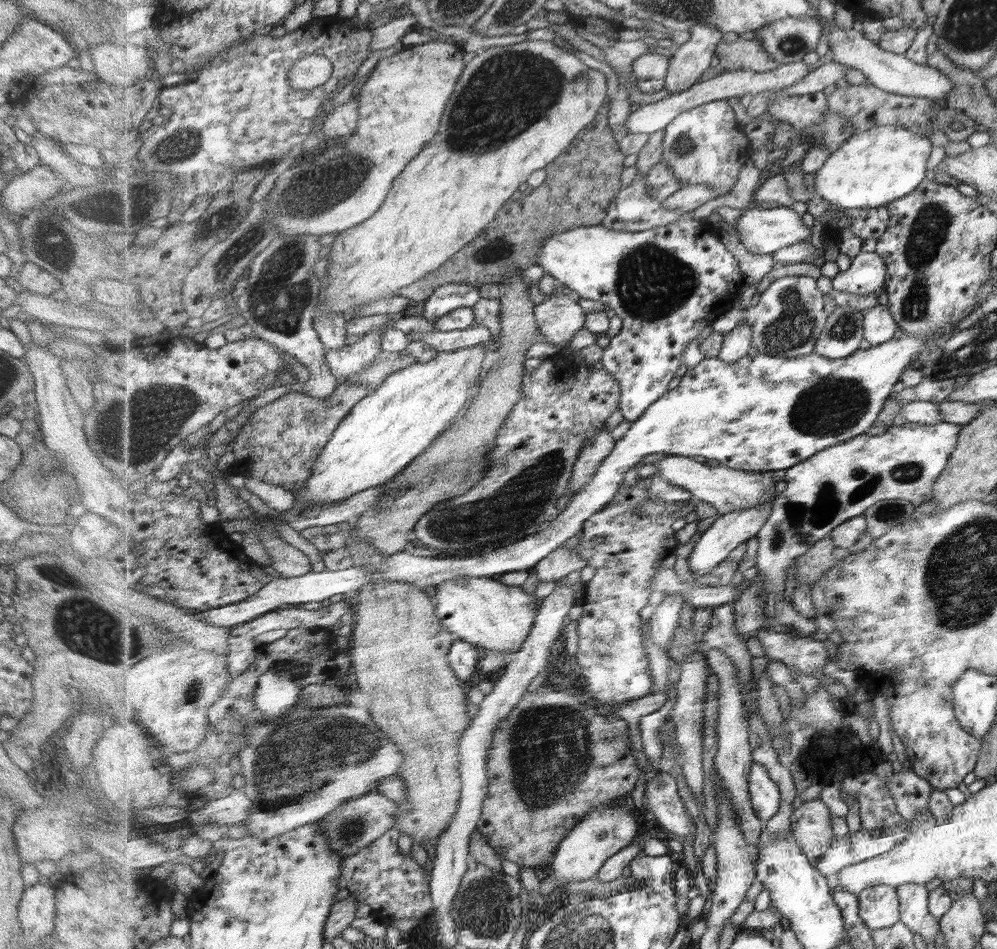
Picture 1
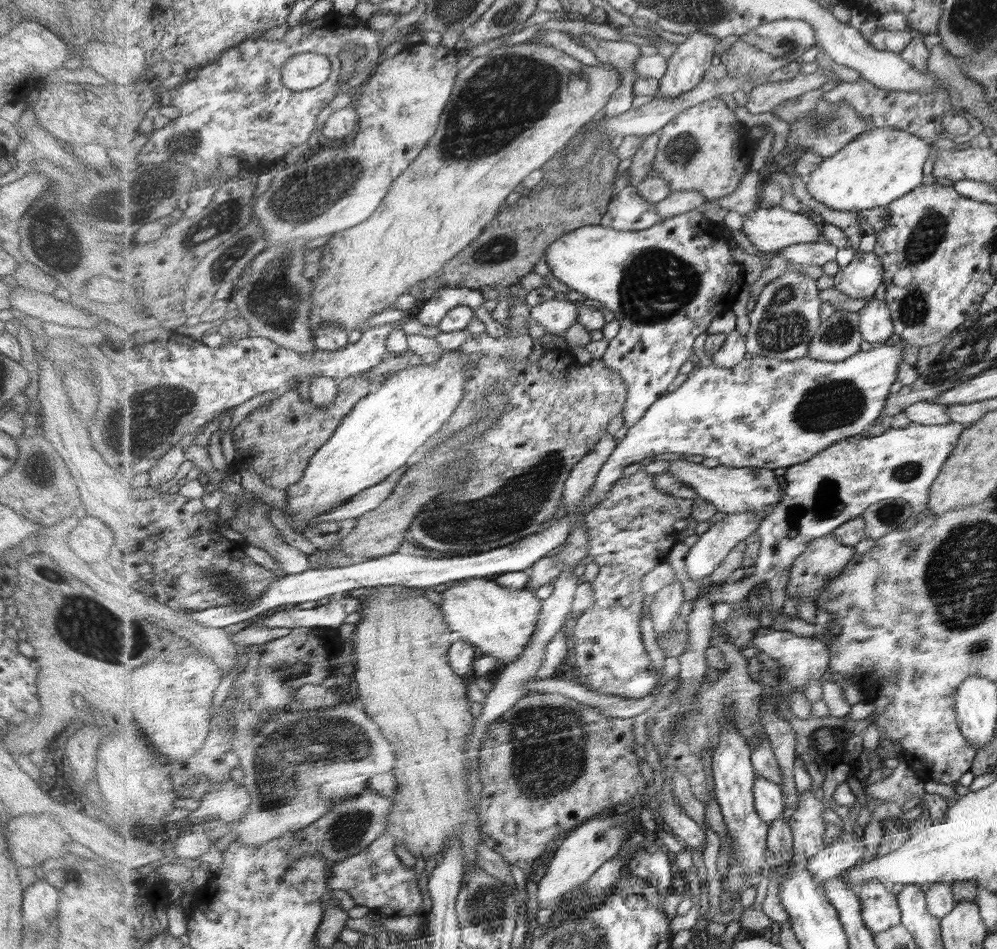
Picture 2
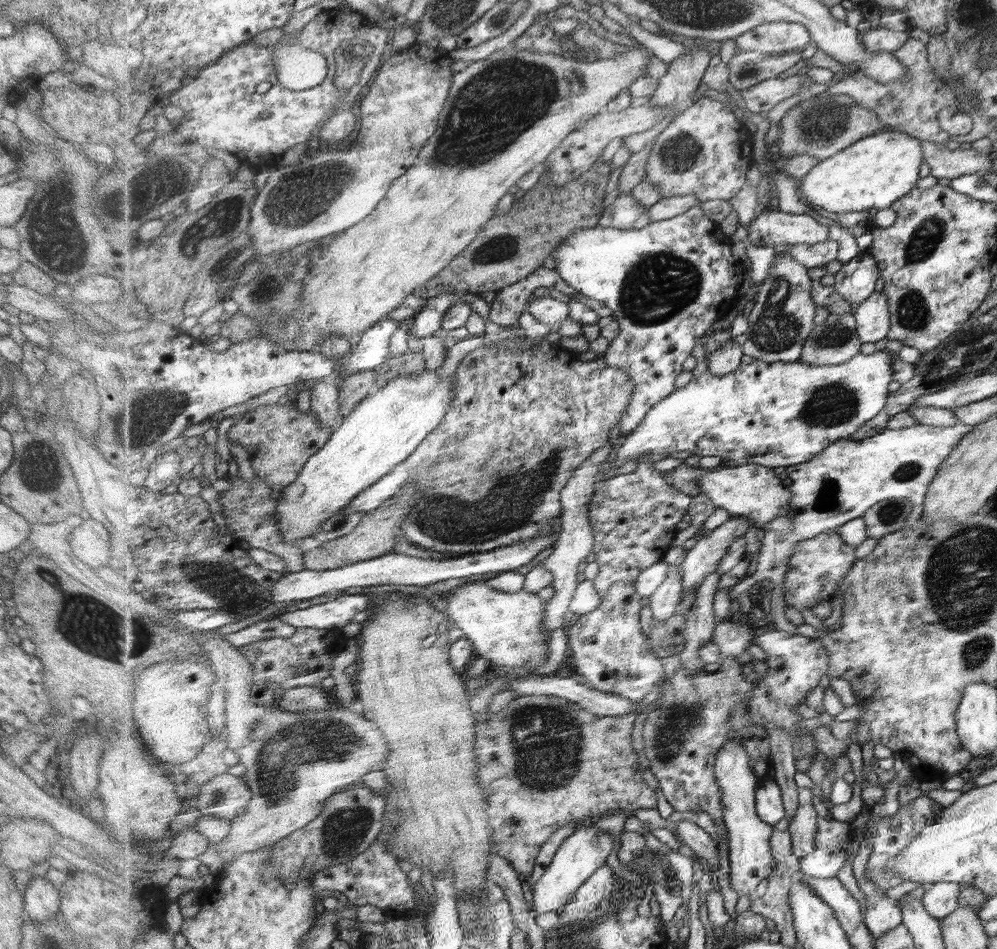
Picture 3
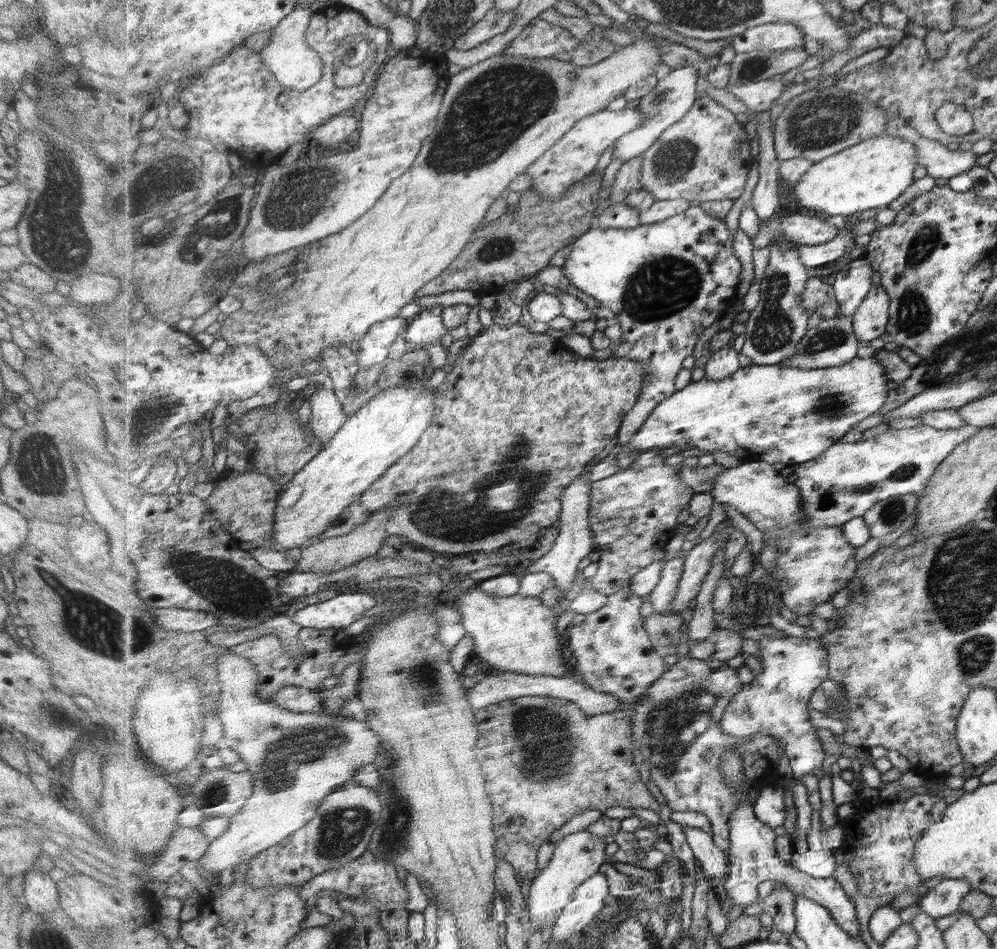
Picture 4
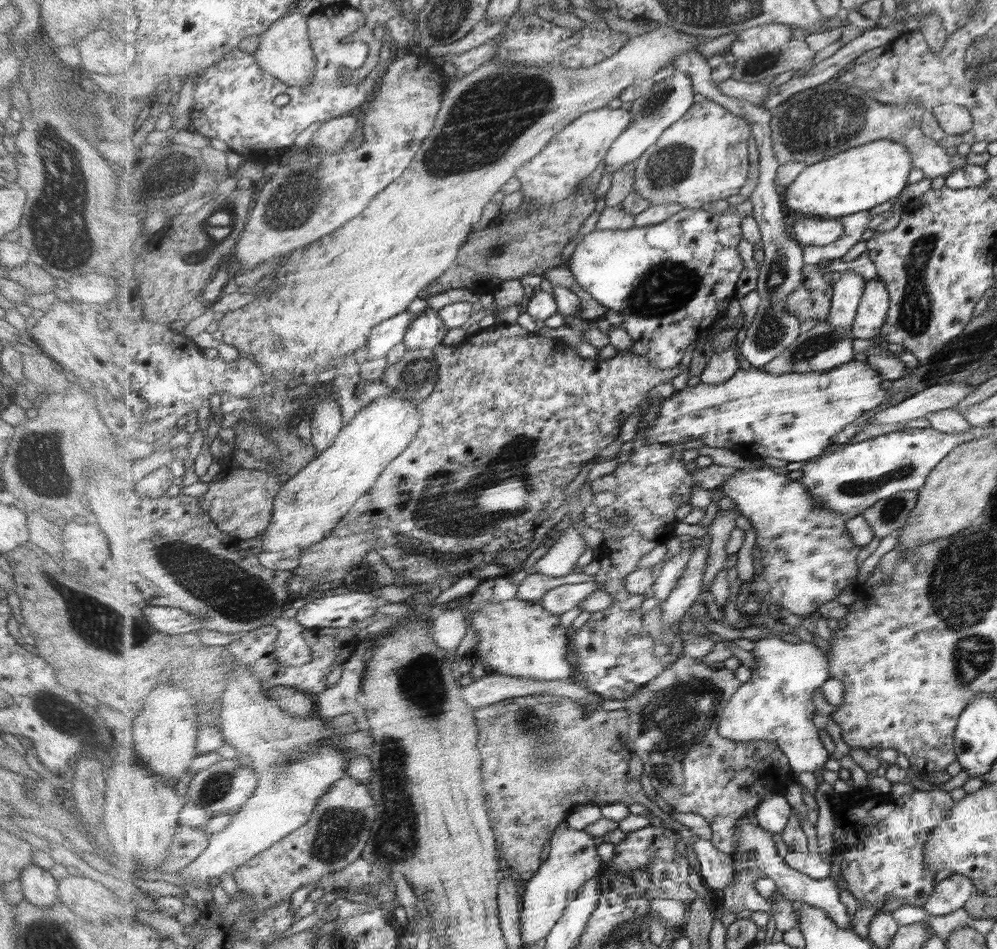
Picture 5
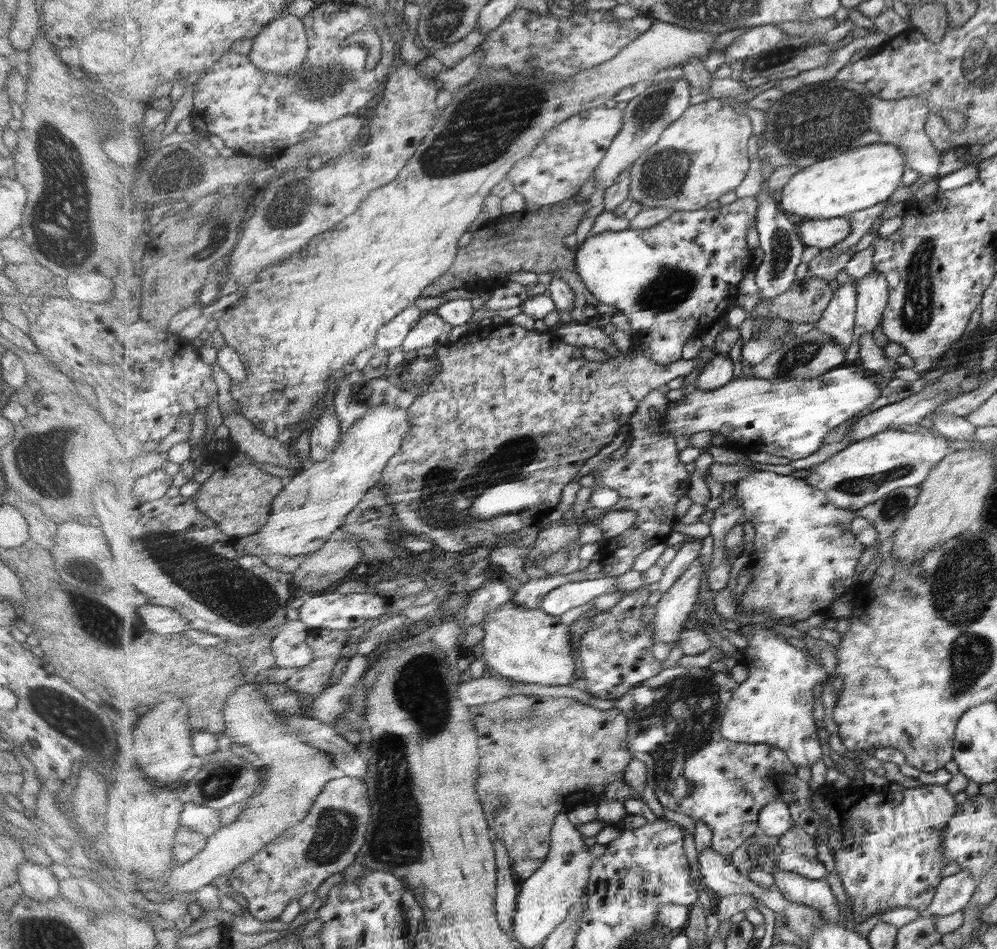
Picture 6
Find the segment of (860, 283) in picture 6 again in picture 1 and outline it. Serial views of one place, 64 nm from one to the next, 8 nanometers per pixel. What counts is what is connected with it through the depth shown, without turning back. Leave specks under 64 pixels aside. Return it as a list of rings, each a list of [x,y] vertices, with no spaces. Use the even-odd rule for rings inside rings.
[[[879,304],[865,313],[865,339],[871,346],[883,345],[891,342],[899,330],[899,325],[887,306]]]

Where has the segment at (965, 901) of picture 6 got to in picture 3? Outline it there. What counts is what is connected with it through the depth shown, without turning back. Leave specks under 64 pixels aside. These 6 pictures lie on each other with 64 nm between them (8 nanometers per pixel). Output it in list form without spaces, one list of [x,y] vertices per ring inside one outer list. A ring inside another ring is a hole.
[[[939,882],[924,892],[922,901],[929,914],[942,920],[960,907],[959,895],[961,895],[961,884]]]

